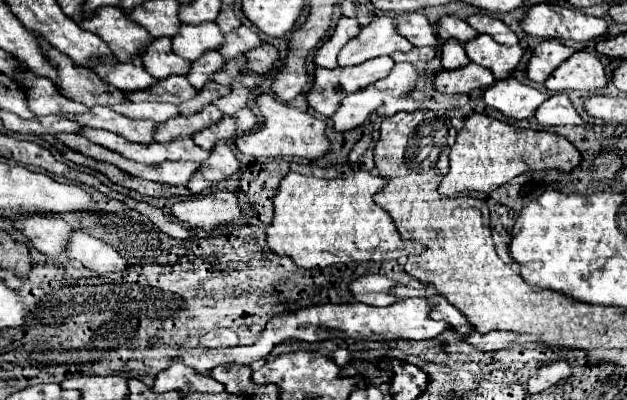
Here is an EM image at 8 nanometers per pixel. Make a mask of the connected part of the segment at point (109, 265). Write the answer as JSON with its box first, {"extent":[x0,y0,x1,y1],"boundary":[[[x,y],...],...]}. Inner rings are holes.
{"extent":[65,230,127,274],"boundary":[[[73,230],[73,234],[69,236],[65,254],[67,254],[67,258],[77,260],[85,268],[95,270],[99,274],[123,272],[127,268],[125,258],[117,250],[113,250],[103,240],[93,238],[81,230]]]}

